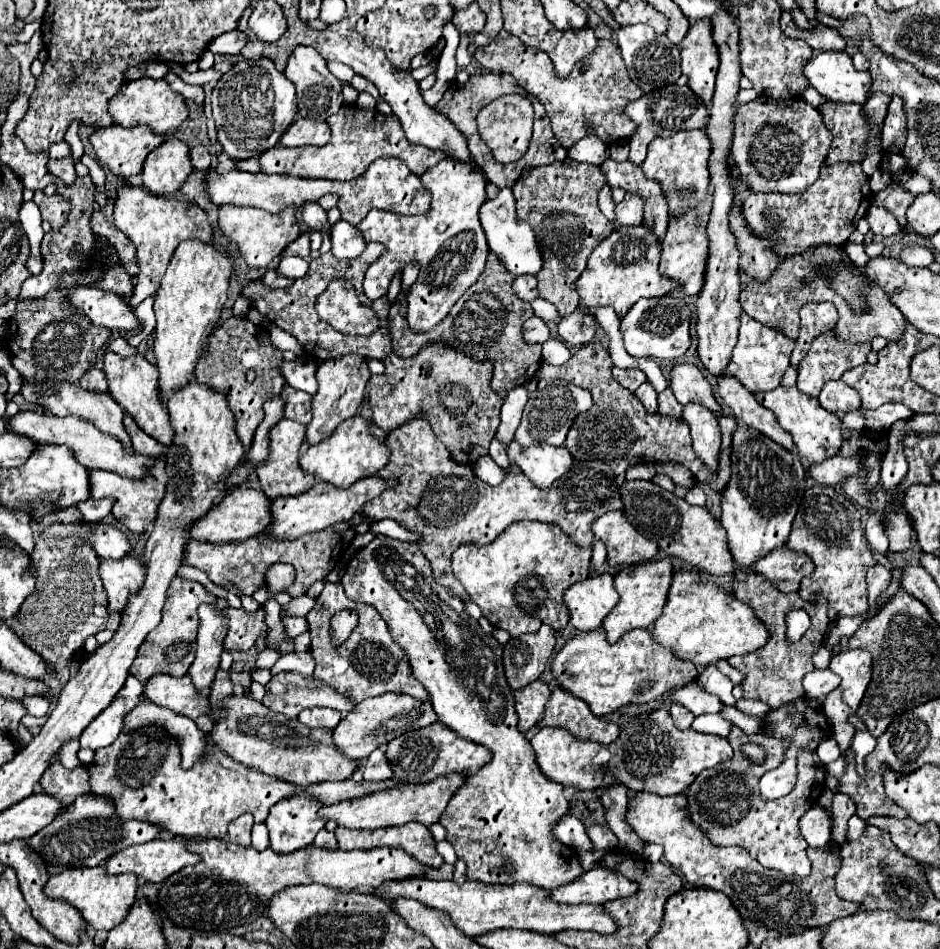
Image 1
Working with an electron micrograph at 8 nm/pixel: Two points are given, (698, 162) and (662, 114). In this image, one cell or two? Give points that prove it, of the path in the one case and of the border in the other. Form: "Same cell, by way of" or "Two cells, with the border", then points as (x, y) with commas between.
Two cells, with the border (641, 166), (646, 160), (647, 148), (654, 139), (658, 137), (668, 138), (685, 130), (706, 130)

